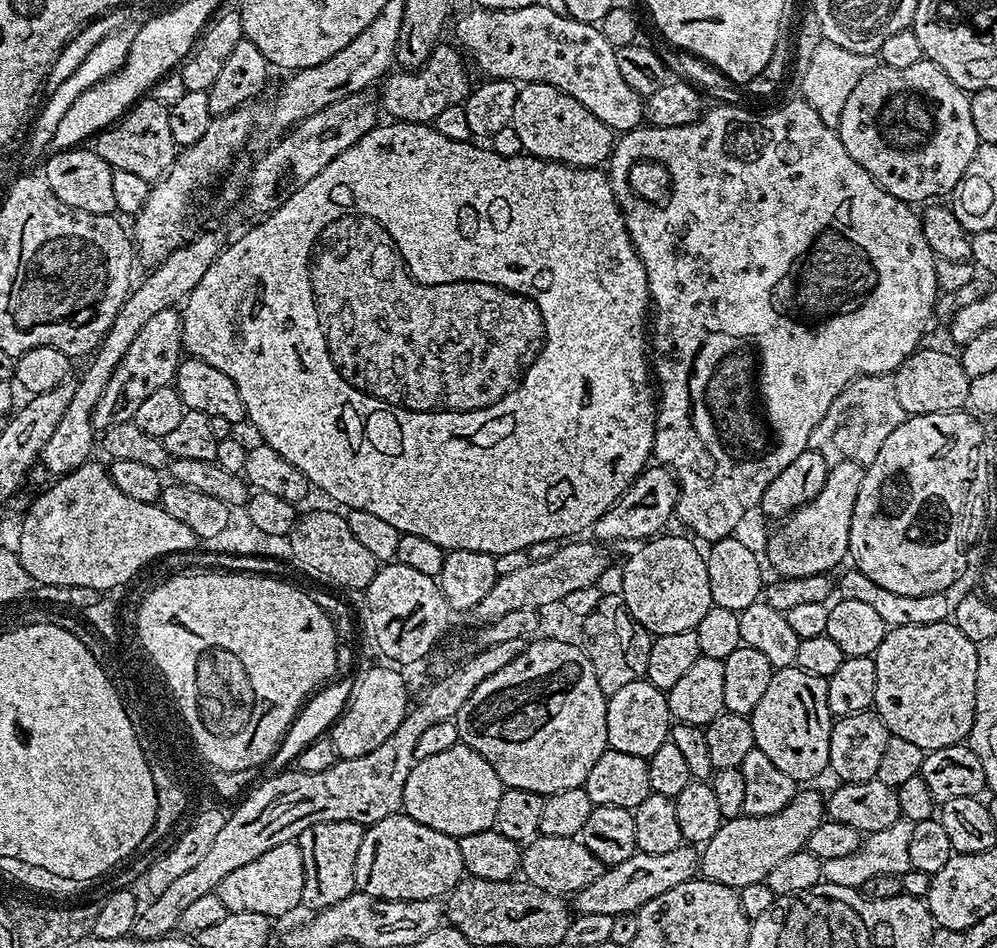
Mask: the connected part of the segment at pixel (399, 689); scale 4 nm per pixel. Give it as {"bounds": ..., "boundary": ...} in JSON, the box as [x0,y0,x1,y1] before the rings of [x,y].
{"bounds":[330,667,410,759],"boundary":[[[384,667],[388,668],[368,668],[353,675],[348,702],[330,729],[330,739],[339,759],[362,758],[362,754],[378,750],[378,746],[382,746],[382,742],[386,742],[386,738],[402,726],[404,715],[410,707],[408,688],[403,678],[395,672],[395,667]]]}

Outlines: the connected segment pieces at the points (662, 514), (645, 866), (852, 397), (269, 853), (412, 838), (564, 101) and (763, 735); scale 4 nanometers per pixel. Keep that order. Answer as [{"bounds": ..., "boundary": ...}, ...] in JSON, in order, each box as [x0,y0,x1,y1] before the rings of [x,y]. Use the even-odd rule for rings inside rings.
[{"bounds":[590,466,680,542],"boundary":[[[649,466],[640,473],[640,477],[624,491],[624,495],[617,498],[614,506],[602,514],[592,525],[590,532],[597,541],[608,540],[636,540],[635,542],[647,542],[665,531],[664,523],[673,519],[676,511],[676,503],[680,497],[680,485],[676,483],[676,475],[667,466]]]},{"bounds":[574,846,698,916],"boundary":[[[681,846],[669,850],[667,854],[634,853],[626,862],[605,867],[604,873],[590,886],[575,893],[574,908],[579,914],[610,914],[621,916],[627,912],[637,913],[650,898],[658,898],[658,894],[666,894],[666,890],[674,890],[674,886],[682,886],[682,882],[693,879],[698,872],[698,852],[695,847]]]},{"bounds":[809,373,908,467],"boundary":[[[893,373],[860,376],[846,385],[834,398],[822,421],[810,434],[809,451],[822,455],[829,467],[841,462],[854,461],[868,467],[878,456],[890,434],[906,420],[908,414],[898,399],[897,382]]]},{"bounds":[218,843,302,918],"boundary":[[[299,843],[274,846],[262,854],[262,858],[254,858],[254,862],[246,862],[238,870],[226,874],[218,889],[222,902],[230,912],[249,912],[262,914],[269,918],[284,916],[302,904],[302,854]]]},{"bounds":[354,814,465,900],"boundary":[[[403,814],[387,816],[367,825],[362,846],[358,846],[358,862],[354,862],[356,891],[379,900],[440,900],[447,897],[465,876],[459,839],[430,830],[430,826],[422,826],[422,822],[414,822],[414,818]]]},{"bounds":[511,84,614,168],"boundary":[[[524,84],[518,94],[518,102],[514,102],[514,118],[511,125],[522,141],[524,152],[529,156],[537,156],[543,160],[556,160],[560,164],[572,164],[575,168],[600,168],[611,157],[614,133],[607,128],[582,102],[570,98],[562,90],[549,84]]]},{"bounds":[751,668,834,782],"boundary":[[[777,668],[766,686],[766,694],[754,706],[751,717],[756,747],[797,782],[812,780],[828,768],[830,730],[834,717],[828,705],[828,681],[823,676],[806,674],[801,668]]]}]

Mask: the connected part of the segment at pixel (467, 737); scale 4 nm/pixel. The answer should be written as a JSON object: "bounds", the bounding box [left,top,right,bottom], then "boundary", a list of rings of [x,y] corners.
{"bounds":[455,638,609,797],"boundary":[[[536,638],[522,649],[514,662],[498,670],[498,674],[490,674],[490,678],[486,678],[470,698],[466,698],[455,722],[460,743],[486,758],[505,788],[534,790],[545,797],[558,790],[584,787],[590,770],[594,770],[594,762],[609,751],[607,709],[608,697],[604,695],[602,686],[598,686],[594,666],[590,666],[590,658],[586,658],[583,647],[568,644],[562,638]]]}

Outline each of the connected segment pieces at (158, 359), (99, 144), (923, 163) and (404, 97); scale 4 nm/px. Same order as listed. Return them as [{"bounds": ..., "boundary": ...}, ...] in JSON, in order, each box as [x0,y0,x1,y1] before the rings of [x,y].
[{"bounds":[92,308,184,430],"boundary":[[[176,308],[161,310],[159,314],[154,314],[154,318],[149,318],[138,338],[130,342],[130,350],[122,354],[122,362],[118,362],[114,374],[110,374],[92,411],[93,429],[103,430],[118,422],[135,421],[138,406],[142,406],[143,400],[149,394],[154,394],[154,390],[167,388],[175,381],[182,359],[183,340],[184,325],[181,313]]]},{"bounds":[94,98,178,182],"boundary":[[[151,98],[137,100],[115,124],[108,125],[95,137],[94,151],[112,169],[130,170],[130,174],[138,174],[138,178],[149,182],[159,180],[178,155],[178,145],[170,134],[168,109]]]},{"bounds":[840,58,981,206],"boundary":[[[927,58],[903,70],[871,68],[854,86],[842,110],[840,141],[850,158],[894,198],[920,206],[933,198],[947,197],[981,143],[970,119],[968,98],[969,93]]]},{"bounds":[378,42,470,125],"boundary":[[[447,42],[436,45],[430,58],[420,68],[411,70],[396,70],[383,81],[384,89],[378,92],[378,100],[389,112],[391,119],[405,124],[431,125],[434,118],[438,118],[441,110],[446,106],[463,104],[468,99],[470,83],[468,84],[468,68],[466,56],[459,47],[451,48]]]}]

